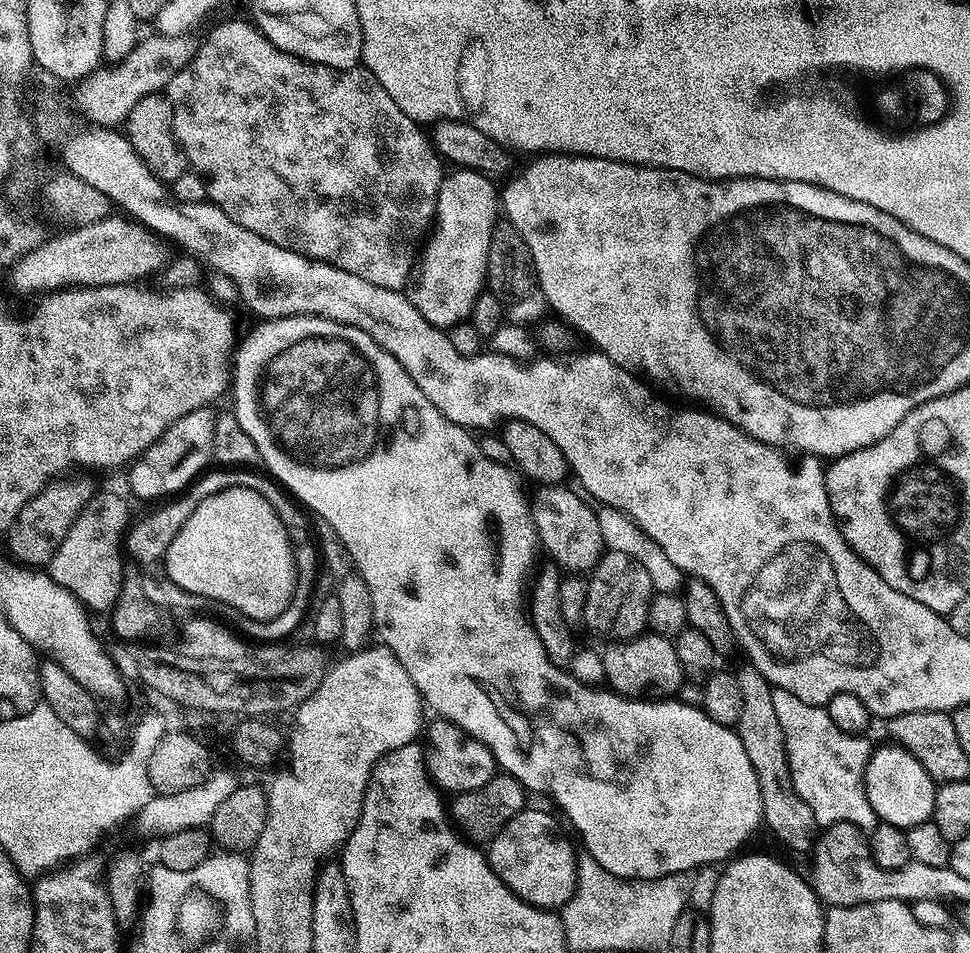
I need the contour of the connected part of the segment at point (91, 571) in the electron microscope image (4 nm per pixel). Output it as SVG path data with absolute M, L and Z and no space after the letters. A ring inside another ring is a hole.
M97 491L70 526L66 538L62 538L52 561L46 565L48 575L58 586L72 592L85 609L93 613L111 613L124 585L126 569L122 545L129 527L127 502L116 492Z

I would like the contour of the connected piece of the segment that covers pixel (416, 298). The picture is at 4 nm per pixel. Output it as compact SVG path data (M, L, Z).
M469 168L449 171L440 183L434 227L406 285L414 310L435 328L447 330L469 319L475 300L485 291L490 238L498 223L498 188L492 184L493 177Z

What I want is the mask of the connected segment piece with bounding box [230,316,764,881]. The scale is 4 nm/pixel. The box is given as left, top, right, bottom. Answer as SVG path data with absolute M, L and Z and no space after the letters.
M283 316L277 320L261 319L259 323L260 325L257 328L250 329L248 337L245 340L243 337L234 348L234 359L230 364L230 397L232 396L230 411L236 416L238 426L242 426L242 430L248 435L254 447L256 447L259 463L261 465L264 463L268 467L266 469L267 475L276 481L277 484L287 489L313 517L330 522L330 526L336 531L340 541L344 543L344 549L348 552L348 557L352 559L355 575L361 576L370 590L370 602L374 606L374 622L376 623L375 635L379 639L381 636L384 639L381 640L383 647L389 648L398 658L398 662L402 662L402 666L406 666L406 674L410 674L414 686L420 691L421 701L427 707L429 704L436 711L435 715L437 717L454 722L462 731L469 732L471 736L481 740L492 752L492 757L496 759L497 765L507 775L518 778L518 782L529 793L541 792L542 795L549 796L564 811L565 817L563 816L563 819L565 821L568 819L581 832L580 840L584 843L583 851L591 855L594 861L598 862L603 869L608 870L610 874L628 881L660 879L679 872L691 873L693 871L692 868L704 868L707 864L720 866L733 859L743 849L740 847L755 834L756 827L761 827L764 818L764 795L760 789L758 774L754 774L754 766L750 766L750 758L746 758L746 750L742 750L738 734L727 724L719 724L709 720L708 715L704 713L703 707L695 708L689 704L682 703L678 698L633 698L631 696L609 694L599 687L578 682L578 678L574 678L567 667L556 664L549 658L546 654L546 646L542 646L542 638L538 638L538 634L534 630L532 621L526 611L526 581L534 568L532 559L535 558L536 552L538 553L538 541L536 538L536 527L532 521L530 500L526 492L524 496L519 482L516 481L517 473L507 464L490 462L482 454L477 441L475 439L468 440L469 433L467 431L461 430L456 424L447 423L444 417L439 415L436 409L429 405L426 394L422 394L422 390L418 390L418 386L414 386L414 378L410 378L410 374L401 366L398 358L394 358L394 354L390 354L385 348L378 346L378 342L374 342L374 338L370 338L370 334L366 334L366 330L358 330L358 326L350 326L349 324L343 324L337 320L322 318L321 316Z

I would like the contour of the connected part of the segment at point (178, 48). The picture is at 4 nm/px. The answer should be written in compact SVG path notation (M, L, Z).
M152 36L140 38L136 41L133 52L119 60L113 72L97 70L88 77L87 87L93 88L88 100L92 104L85 106L84 110L89 114L93 123L99 123L104 128L116 128L127 121L130 110L142 98L146 98L155 92L163 93L169 82L192 60L192 55L197 50L195 43L191 44L188 36Z

